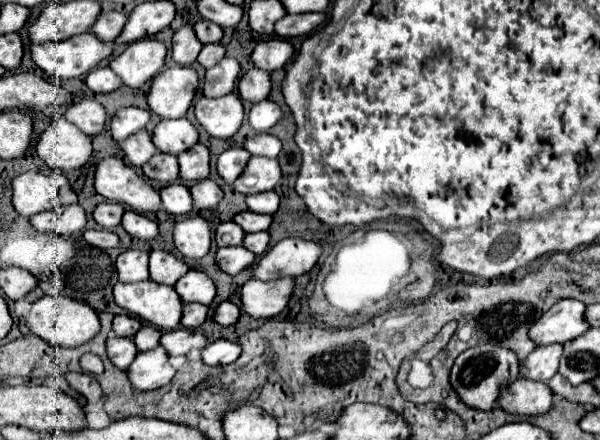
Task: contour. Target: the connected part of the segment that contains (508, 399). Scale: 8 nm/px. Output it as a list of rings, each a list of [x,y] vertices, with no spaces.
[[[519,378],[503,388],[499,406],[511,414],[543,414],[551,410],[553,394],[545,382]]]

